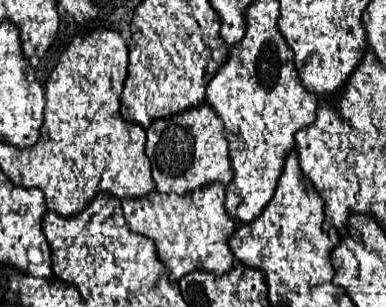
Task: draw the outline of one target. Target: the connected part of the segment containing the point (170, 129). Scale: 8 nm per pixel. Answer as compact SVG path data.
M201 104L187 112L175 114L173 118L155 120L147 128L147 156L153 168L153 180L157 184L157 192L169 194L175 192L179 196L203 188L213 182L229 184L233 178L229 156L227 156L227 140L221 134L223 122L213 112L209 104Z

